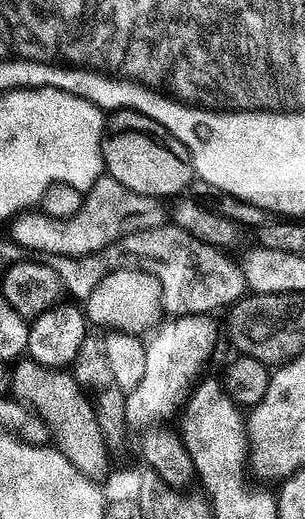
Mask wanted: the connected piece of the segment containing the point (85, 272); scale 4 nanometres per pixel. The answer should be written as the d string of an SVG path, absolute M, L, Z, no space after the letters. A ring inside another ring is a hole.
M164 223L141 231L133 231L120 237L118 242L102 249L99 253L90 253L84 257L69 255L42 254L43 264L53 267L61 275L64 290L75 299L86 299L105 279L112 269L123 266L129 269L143 269L152 273L163 283L163 303L168 314L175 317L191 314L214 314L214 309L226 310L244 296L247 281L243 278L238 264L226 257L222 248L205 243L189 231L177 227L174 223Z

